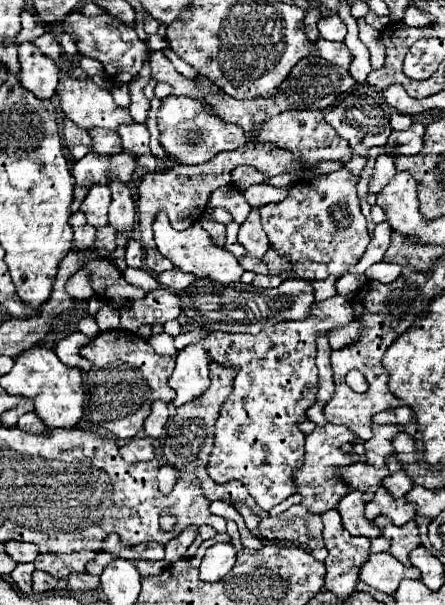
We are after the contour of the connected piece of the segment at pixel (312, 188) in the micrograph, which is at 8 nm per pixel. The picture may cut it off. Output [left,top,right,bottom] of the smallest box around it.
[259,154,371,280]

